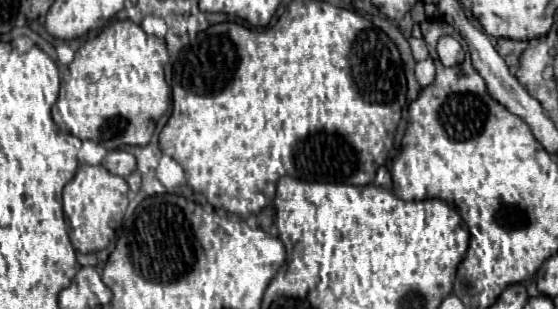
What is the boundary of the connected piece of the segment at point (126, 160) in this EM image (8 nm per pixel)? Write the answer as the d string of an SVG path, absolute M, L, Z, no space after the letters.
M110 150L102 166L106 166L106 170L110 170L112 174L126 178L136 170L136 158L126 150Z

